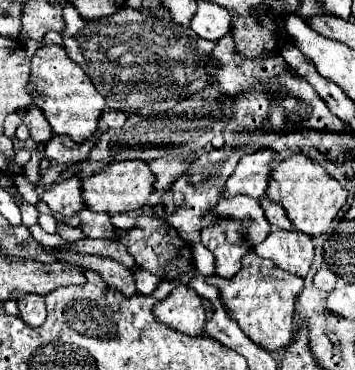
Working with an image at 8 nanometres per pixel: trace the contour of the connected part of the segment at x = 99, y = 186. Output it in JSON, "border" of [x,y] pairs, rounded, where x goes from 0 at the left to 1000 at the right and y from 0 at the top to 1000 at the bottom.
{"border":[[[341,435],[262,462],[256,478],[228,489],[228,516],[239,559],[262,576],[296,576],[296,581],[358,576],[403,559],[414,532],[431,522],[431,468],[403,435]]]}

